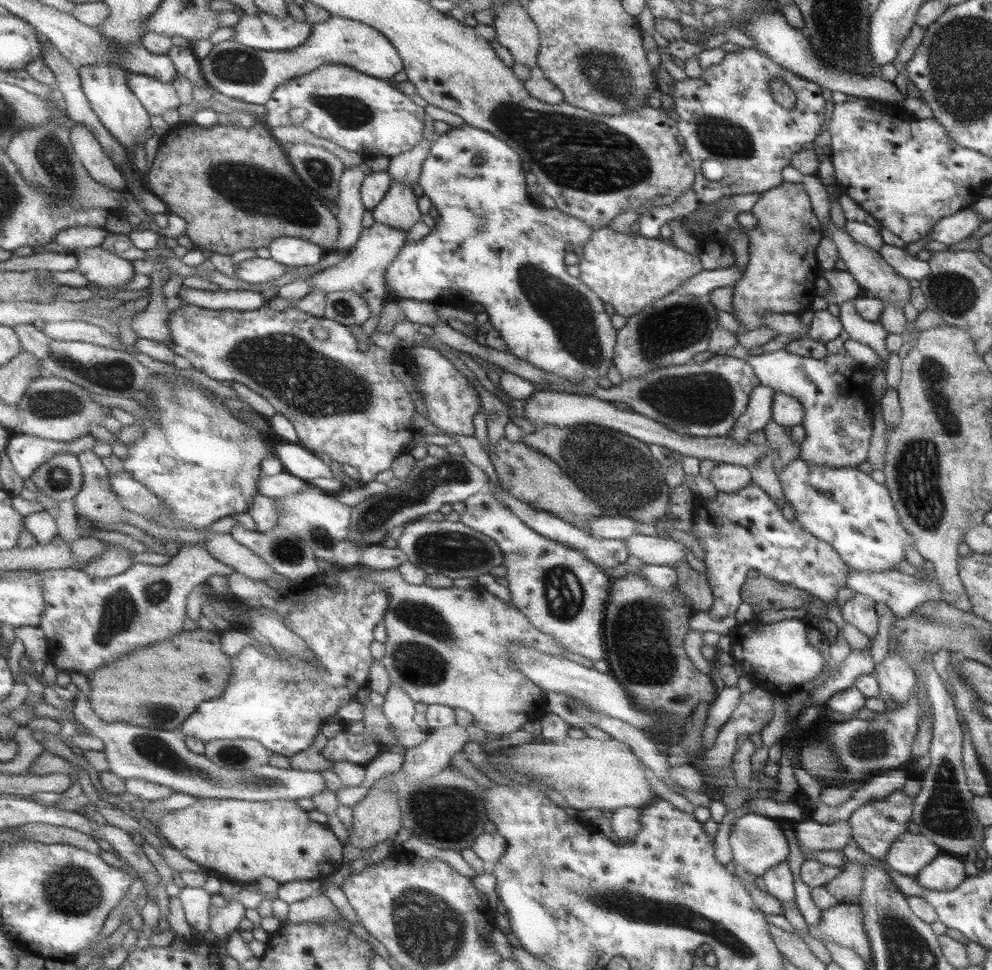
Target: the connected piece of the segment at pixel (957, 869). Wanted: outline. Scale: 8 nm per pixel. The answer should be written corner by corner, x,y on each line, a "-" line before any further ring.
942,852
925,864
913,877
917,880
917,884
925,889
953,890
966,877
963,858

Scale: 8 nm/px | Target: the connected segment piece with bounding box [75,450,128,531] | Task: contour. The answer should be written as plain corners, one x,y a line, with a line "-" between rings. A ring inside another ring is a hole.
91,450
81,452
78,457
84,471
84,486
75,498
77,514
101,521
105,525
103,529
109,531
109,525
113,523
127,523
122,517
128,510
113,493
109,485
109,470
101,462
101,457

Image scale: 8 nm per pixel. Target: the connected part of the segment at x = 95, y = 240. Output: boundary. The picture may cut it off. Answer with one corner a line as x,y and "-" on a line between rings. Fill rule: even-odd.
77,226
63,229
54,242
63,246
65,252
100,247
110,232
101,226

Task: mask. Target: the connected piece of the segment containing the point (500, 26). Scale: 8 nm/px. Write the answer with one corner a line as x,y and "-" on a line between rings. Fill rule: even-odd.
518,1
505,5
497,2
493,11
497,42
510,52
515,62
537,68
542,41
527,6
521,6

